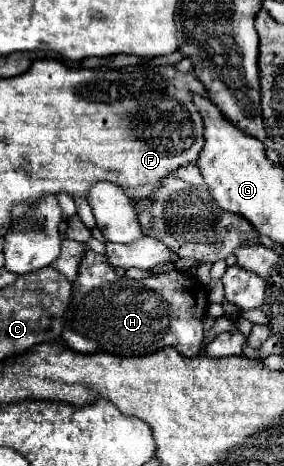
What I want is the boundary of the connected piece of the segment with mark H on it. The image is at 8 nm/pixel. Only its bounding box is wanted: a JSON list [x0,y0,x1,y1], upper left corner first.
[62,251,208,357]

